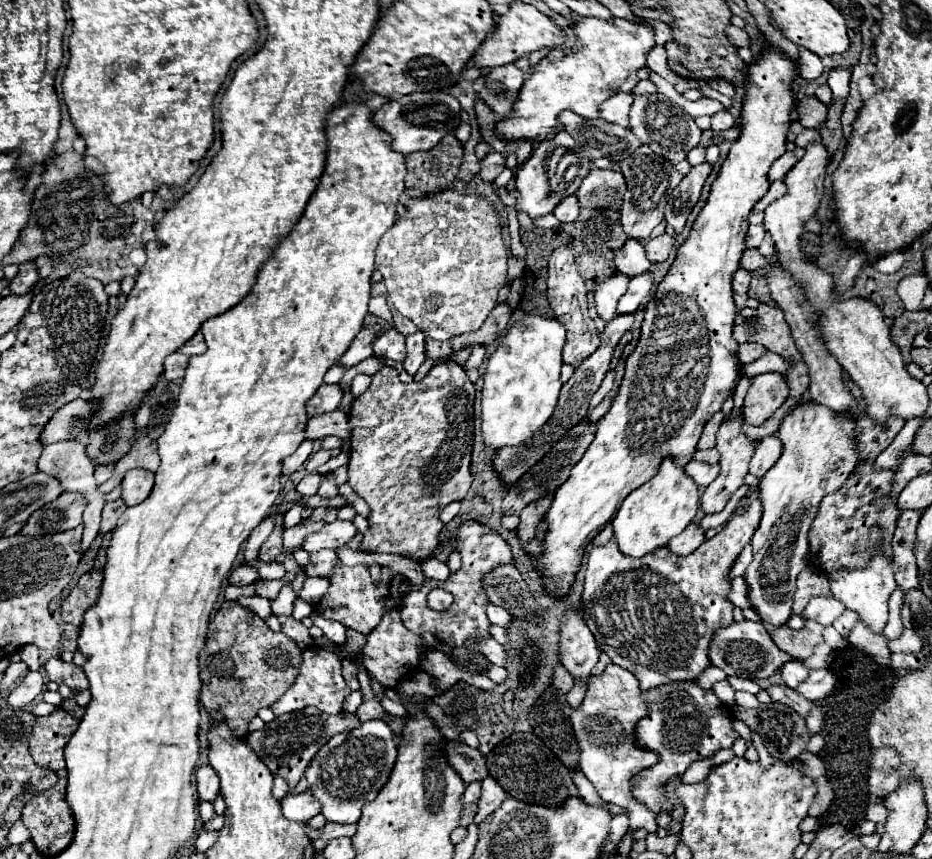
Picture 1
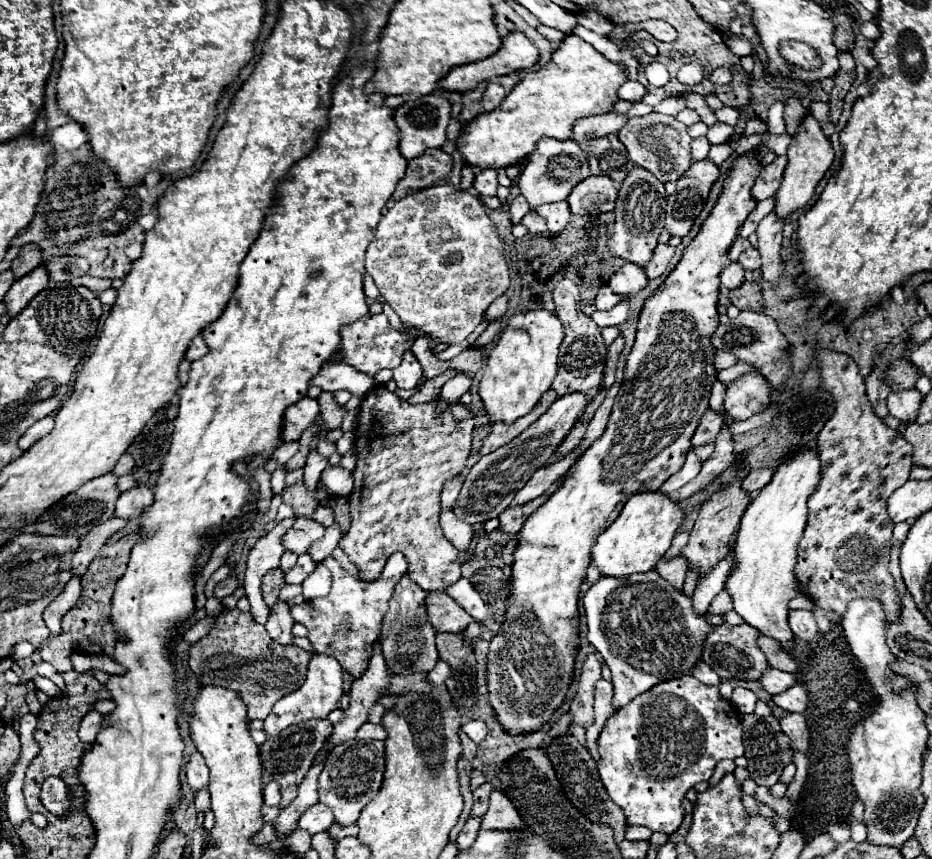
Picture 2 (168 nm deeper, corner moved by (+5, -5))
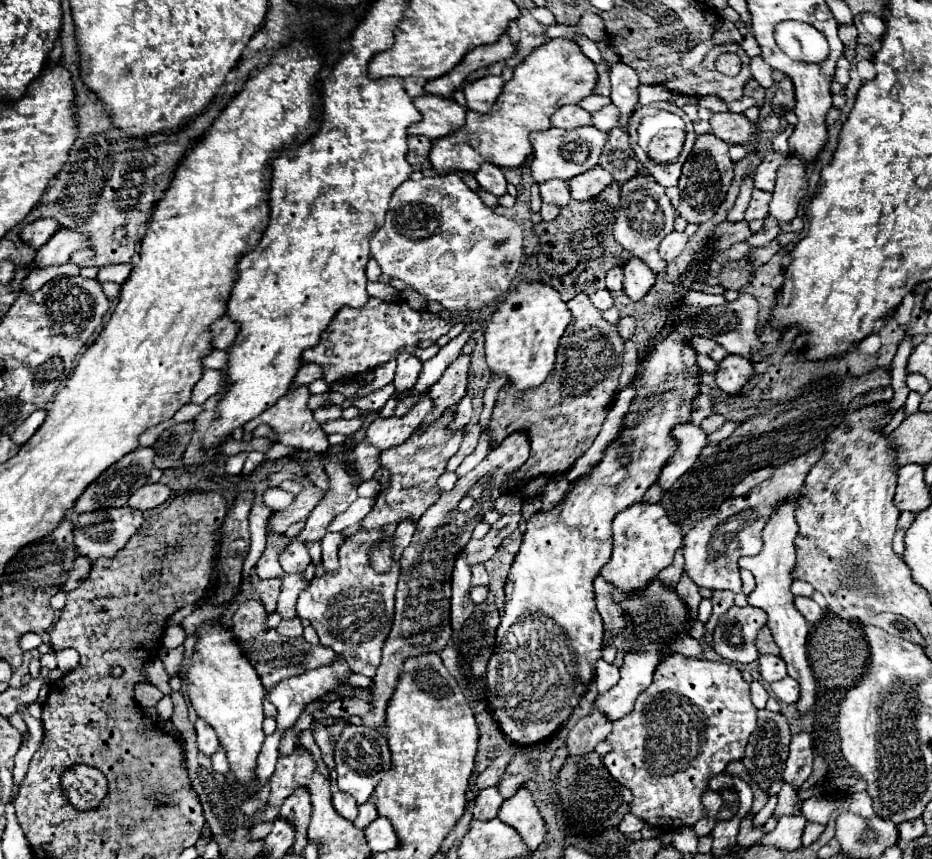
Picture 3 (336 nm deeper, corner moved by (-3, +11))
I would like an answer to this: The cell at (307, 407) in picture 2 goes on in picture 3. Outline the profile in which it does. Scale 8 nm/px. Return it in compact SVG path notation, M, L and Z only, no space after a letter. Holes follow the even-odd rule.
M308 386L296 388L296 390L288 392L288 394L284 394L274 406L270 406L266 412L262 412L260 416L256 416L248 424L244 424L244 432L252 432L256 426L266 424L278 434L278 440L282 444L290 444L290 446L298 446L298 448L304 448L304 450L314 450L318 454L324 454L326 448L328 448L328 438L322 432L320 424L314 420L312 410L308 408L308 398L310 398Z

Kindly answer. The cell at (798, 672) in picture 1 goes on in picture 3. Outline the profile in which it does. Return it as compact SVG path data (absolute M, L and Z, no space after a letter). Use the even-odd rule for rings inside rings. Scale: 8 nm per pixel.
M760 656L760 676L772 684L786 678L786 664L780 656Z

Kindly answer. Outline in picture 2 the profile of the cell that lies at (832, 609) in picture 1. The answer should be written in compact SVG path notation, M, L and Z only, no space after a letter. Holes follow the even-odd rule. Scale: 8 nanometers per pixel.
M790 610L788 622L790 622L794 636L798 636L806 642L812 642L818 634L818 624L816 624L816 618L810 610Z

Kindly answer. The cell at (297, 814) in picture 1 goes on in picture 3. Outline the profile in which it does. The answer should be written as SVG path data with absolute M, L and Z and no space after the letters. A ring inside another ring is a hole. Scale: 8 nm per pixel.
M336 792L336 794L332 794L332 804L334 804L334 808L344 816L344 818L348 818L348 820L356 820L356 816L358 816L358 802L350 796L350 794L346 794L346 792Z

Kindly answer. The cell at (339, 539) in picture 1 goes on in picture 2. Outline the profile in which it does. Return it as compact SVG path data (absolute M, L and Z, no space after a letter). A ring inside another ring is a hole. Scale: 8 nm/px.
M298 516L298 520L294 522L294 526L286 532L284 536L284 546L286 550L294 552L294 554L306 554L310 550L310 546L320 540L320 536L324 536L324 526L318 524L316 520L310 518L302 518Z

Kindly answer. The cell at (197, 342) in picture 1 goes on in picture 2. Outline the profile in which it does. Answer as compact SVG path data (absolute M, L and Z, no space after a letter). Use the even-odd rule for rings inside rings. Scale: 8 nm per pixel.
M198 334L194 340L192 340L192 344L190 344L190 348L188 348L188 352L186 352L186 360L198 360L200 356L204 356L206 354L206 350L208 350L208 346L204 344L204 340L202 340L202 336Z

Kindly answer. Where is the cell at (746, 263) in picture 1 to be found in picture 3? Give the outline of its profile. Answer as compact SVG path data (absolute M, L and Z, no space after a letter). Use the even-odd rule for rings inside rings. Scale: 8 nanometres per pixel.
M766 216L764 218L764 228L760 232L752 234L746 242L748 242L748 246L756 248L756 246L762 246L762 244L772 242L778 234L780 234L780 228L778 228L778 222L774 220L774 216Z

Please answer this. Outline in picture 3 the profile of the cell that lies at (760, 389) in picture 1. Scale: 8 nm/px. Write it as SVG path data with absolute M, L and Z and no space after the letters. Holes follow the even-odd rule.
M726 356L716 370L716 384L726 394L740 394L752 374L752 362L744 356Z

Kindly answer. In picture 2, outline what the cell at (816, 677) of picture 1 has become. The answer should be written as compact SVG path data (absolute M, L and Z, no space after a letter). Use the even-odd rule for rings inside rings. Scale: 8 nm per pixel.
M796 684L788 688L788 692L774 696L774 702L786 712L804 712L808 706L808 690L802 684Z

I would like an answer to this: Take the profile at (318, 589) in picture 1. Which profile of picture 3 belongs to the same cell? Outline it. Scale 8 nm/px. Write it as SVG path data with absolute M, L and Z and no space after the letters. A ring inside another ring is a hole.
M328 534L322 538L322 566L326 572L338 570L338 548L344 542L344 536L338 534Z

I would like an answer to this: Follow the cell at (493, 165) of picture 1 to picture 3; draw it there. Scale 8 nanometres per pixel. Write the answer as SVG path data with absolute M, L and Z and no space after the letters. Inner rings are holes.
M482 164L482 168L474 174L480 188L494 194L494 196L504 196L506 194L506 180L500 168L492 168L492 164Z

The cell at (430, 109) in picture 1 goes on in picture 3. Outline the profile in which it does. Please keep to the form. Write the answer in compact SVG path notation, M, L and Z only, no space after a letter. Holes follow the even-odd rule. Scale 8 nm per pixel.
M422 94L414 98L414 106L422 114L422 120L408 128L408 134L412 136L426 136L430 140L438 140L464 126L466 110L454 100L440 100Z

